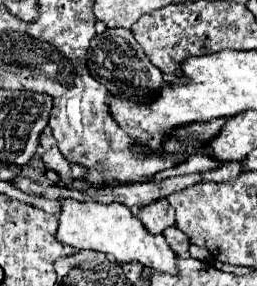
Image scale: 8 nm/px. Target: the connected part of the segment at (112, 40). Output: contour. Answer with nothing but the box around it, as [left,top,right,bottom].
[87,28,165,102]

